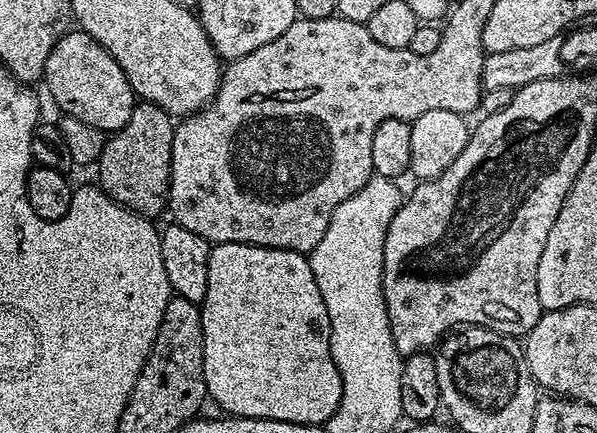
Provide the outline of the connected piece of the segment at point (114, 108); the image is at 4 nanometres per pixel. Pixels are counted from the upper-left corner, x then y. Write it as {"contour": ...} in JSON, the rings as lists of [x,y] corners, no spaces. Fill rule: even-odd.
{"contour":[[[70,31],[62,35],[59,43],[47,55],[43,85],[49,88],[53,101],[64,116],[83,119],[91,127],[106,131],[122,129],[131,119],[135,94],[127,75],[119,63],[91,35]]]}

